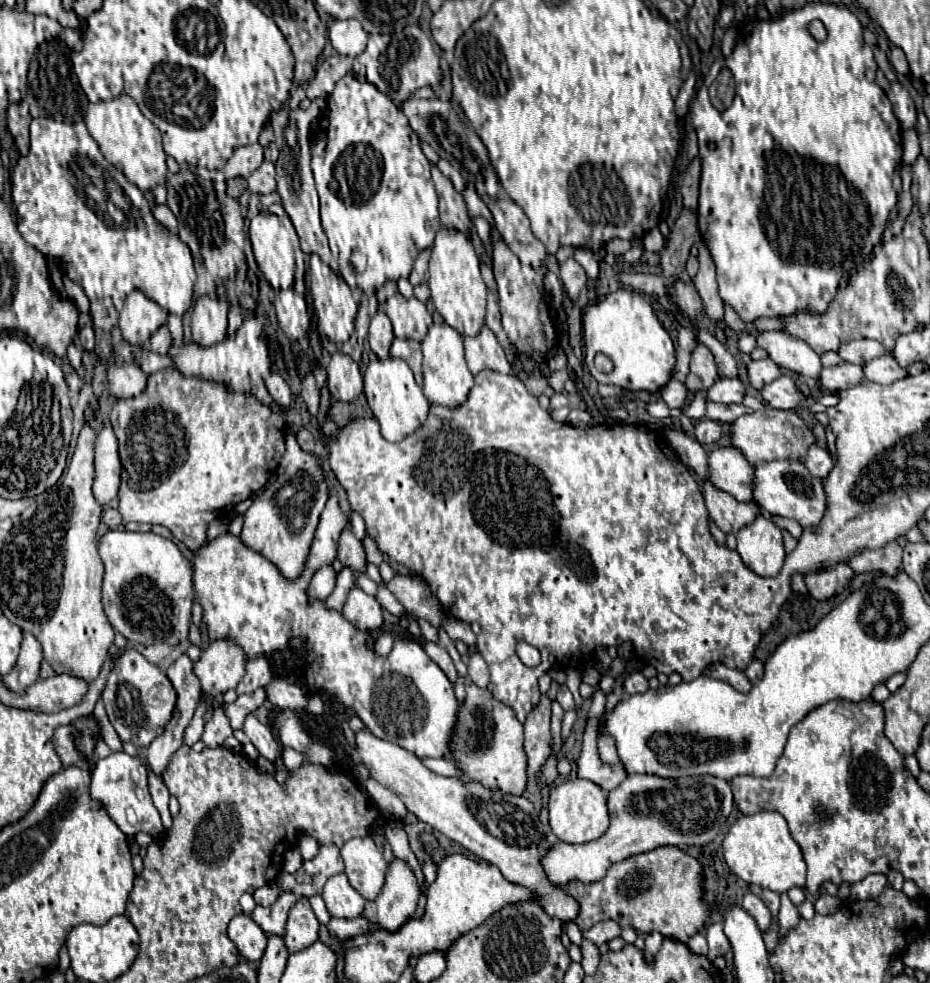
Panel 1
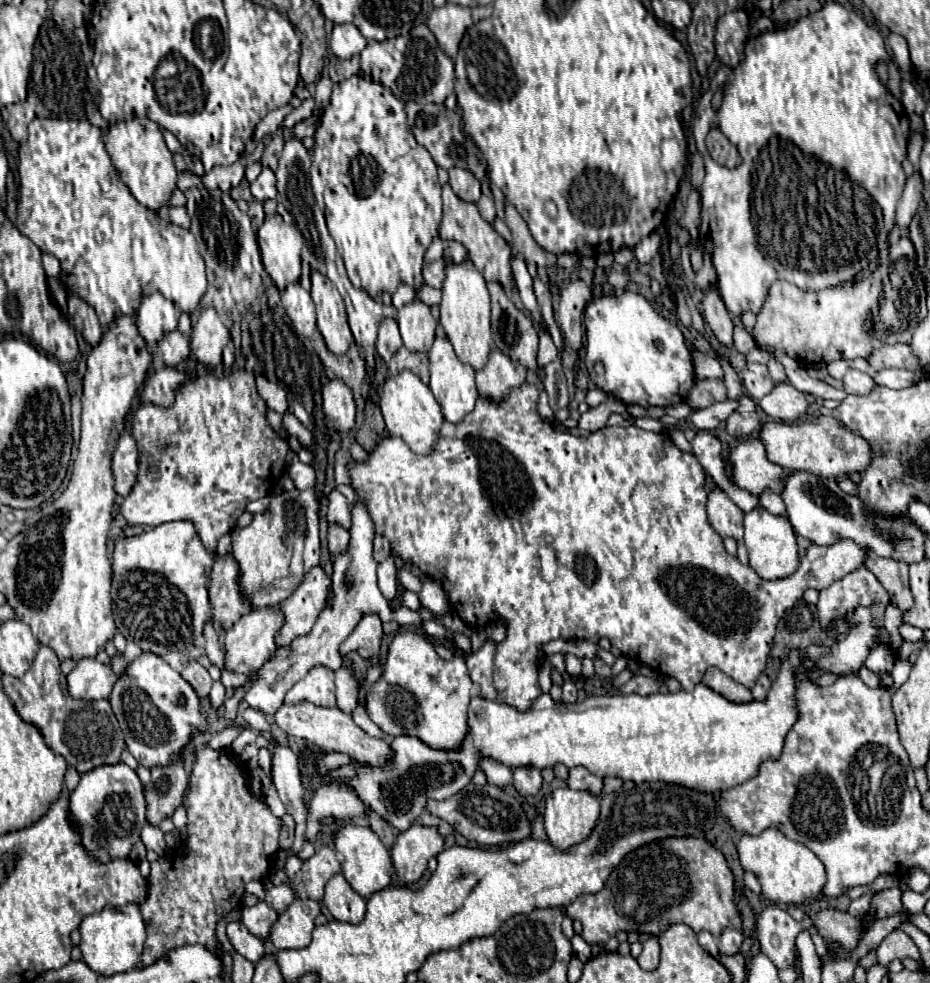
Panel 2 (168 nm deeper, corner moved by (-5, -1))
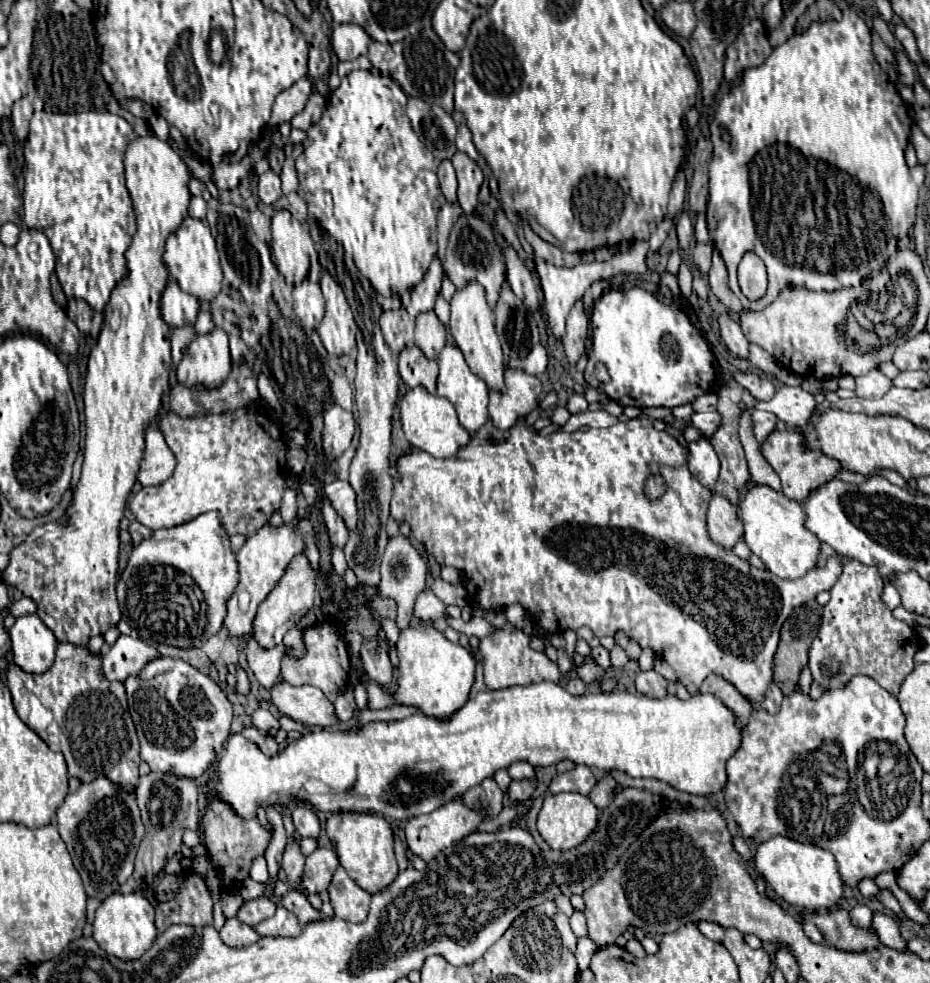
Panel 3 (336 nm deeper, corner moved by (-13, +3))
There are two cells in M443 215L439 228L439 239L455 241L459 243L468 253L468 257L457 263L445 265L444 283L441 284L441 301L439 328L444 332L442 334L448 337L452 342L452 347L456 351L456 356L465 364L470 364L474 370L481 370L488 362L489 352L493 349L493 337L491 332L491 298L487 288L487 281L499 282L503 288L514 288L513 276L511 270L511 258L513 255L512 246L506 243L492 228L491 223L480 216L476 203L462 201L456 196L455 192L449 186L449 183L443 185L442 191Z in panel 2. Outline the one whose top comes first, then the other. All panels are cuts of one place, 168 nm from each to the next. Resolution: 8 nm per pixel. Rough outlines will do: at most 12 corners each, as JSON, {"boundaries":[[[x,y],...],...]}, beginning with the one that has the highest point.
{"boundaries":[[[443,185],[439,239],[455,241],[486,281],[514,288],[512,246]],[[445,265],[439,328],[475,371],[494,347],[487,281]]]}

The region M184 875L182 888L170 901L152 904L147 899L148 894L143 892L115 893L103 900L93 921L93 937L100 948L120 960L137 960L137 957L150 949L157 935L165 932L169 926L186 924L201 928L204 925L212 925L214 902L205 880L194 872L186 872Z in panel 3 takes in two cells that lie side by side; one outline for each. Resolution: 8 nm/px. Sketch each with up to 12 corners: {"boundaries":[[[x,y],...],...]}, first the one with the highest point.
{"boundaries":[[[186,872],[176,897],[156,903],[158,934],[212,925],[205,880]],[[115,893],[93,921],[100,948],[124,961],[150,949],[156,904]]]}

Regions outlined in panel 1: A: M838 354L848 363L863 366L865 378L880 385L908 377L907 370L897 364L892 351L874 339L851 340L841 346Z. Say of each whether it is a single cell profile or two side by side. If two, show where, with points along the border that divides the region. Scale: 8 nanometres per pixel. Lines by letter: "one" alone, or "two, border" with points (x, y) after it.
A: two, border (891, 354), (876, 356), (863, 366)

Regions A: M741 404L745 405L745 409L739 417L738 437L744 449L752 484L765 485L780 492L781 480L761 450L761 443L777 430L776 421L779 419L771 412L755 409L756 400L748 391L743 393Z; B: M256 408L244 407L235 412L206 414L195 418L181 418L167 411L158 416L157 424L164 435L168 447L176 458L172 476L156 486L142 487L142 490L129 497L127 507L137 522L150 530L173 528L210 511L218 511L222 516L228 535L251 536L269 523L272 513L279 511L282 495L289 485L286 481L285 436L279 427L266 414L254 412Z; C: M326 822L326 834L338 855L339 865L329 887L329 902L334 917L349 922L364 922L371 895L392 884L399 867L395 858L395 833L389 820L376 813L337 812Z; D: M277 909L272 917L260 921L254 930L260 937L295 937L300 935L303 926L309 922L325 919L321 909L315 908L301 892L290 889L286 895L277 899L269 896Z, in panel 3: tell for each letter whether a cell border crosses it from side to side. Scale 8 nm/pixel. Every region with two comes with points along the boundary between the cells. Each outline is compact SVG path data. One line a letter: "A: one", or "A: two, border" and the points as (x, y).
A: two, border (755, 409), (751, 414), (752, 427), (754, 436), (761, 442)
B: one
C: two, border (339, 865), (362, 888), (371, 894)
D: two, border (277, 905), (285, 907), (302, 927)

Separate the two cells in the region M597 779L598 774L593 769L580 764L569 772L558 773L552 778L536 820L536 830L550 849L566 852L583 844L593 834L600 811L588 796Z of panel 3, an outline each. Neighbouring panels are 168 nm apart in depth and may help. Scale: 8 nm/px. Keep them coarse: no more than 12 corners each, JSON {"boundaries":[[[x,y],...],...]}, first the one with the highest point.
{"boundaries":[[[578,764],[556,774],[551,794],[574,792],[589,796],[598,774]],[[574,792],[544,795],[536,830],[566,852],[593,834],[599,809]]]}

